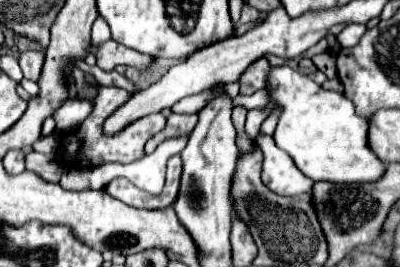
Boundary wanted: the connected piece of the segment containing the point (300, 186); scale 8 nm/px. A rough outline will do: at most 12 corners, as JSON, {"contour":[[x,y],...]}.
{"contour":[[257,136],[261,180],[279,196],[299,196],[313,180],[271,136]]}

